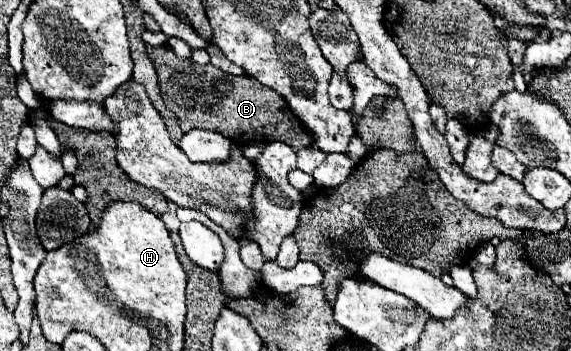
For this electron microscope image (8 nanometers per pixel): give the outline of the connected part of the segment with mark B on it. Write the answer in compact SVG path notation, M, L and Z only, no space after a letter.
M145 45L149 59L153 61L159 77L161 97L165 105L177 115L183 133L191 129L211 129L233 139L239 145L249 145L251 141L285 141L299 151L301 147L313 143L311 135L305 131L303 123L289 111L285 99L269 87L249 79L247 75L233 77L219 71L211 63L197 65L191 59L175 57L167 45Z

